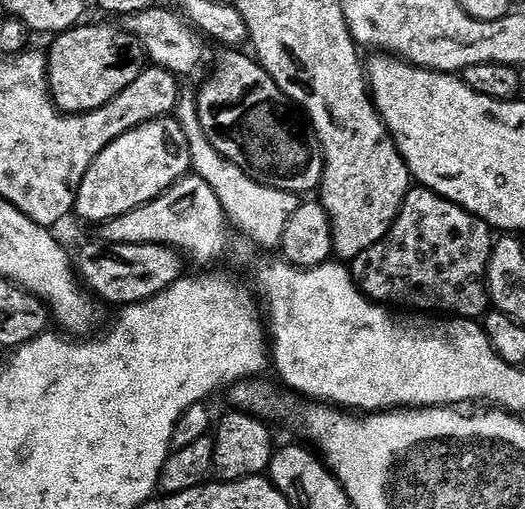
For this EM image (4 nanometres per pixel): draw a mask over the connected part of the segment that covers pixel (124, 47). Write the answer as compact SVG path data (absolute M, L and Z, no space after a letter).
M121 25L114 26L86 26L67 30L53 39L54 47L48 50L48 65L50 67L50 93L54 96L54 102L64 114L91 114L93 110L99 110L124 93L134 81L147 69L148 55L145 46L135 34L129 34Z

